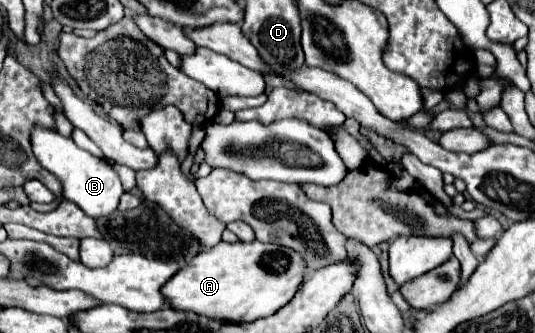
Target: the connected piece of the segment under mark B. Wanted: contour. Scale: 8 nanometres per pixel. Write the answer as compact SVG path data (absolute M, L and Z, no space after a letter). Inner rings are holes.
M36 126L30 134L30 140L32 140L32 152L36 160L40 162L40 166L46 168L50 174L54 174L62 182L62 196L78 204L84 210L84 214L88 214L90 218L100 218L100 216L112 214L112 210L118 208L118 202L124 190L122 190L118 174L106 160L96 158L90 152L78 148L72 142L72 138L66 138L52 128Z

